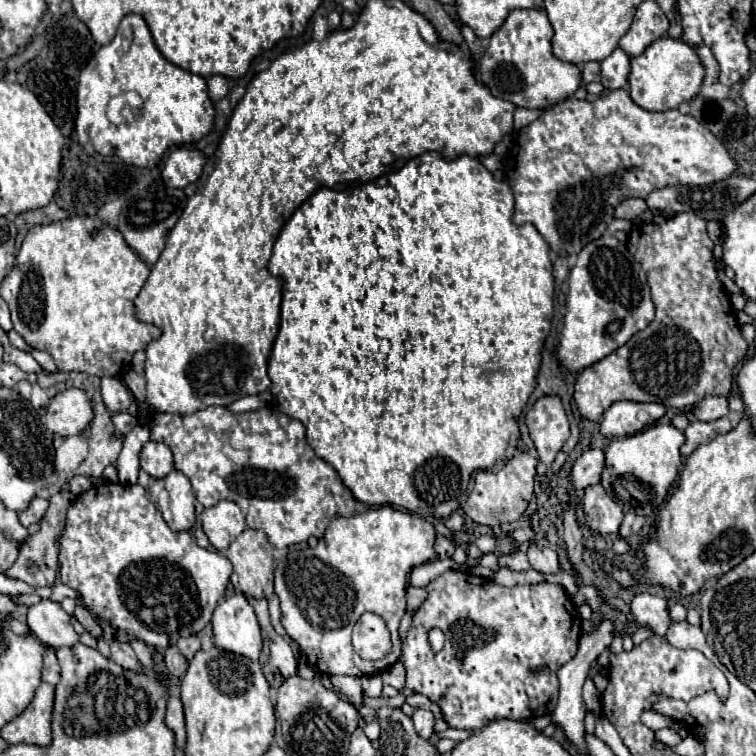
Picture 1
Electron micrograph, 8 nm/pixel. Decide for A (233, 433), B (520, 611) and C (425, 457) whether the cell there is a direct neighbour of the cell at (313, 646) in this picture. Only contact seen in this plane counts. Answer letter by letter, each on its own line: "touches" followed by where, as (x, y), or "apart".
A: touches (342, 516)
B: touches (401, 651)
C: touches (401, 509)

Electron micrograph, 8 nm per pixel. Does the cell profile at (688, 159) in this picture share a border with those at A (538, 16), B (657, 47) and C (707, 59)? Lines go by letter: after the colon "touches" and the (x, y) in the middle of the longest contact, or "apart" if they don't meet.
A: touches (558, 102)
B: touches (644, 107)
C: apart

